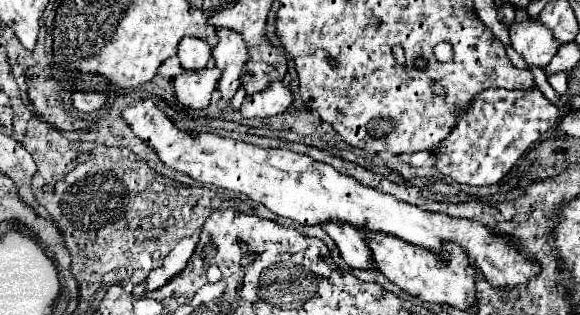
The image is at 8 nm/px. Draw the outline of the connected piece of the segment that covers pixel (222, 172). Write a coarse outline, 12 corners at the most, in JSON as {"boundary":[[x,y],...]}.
{"boundary":[[152,100],[122,120],[168,168],[298,224],[342,218],[496,288],[538,274],[510,238],[368,188],[310,156],[180,132]]}

